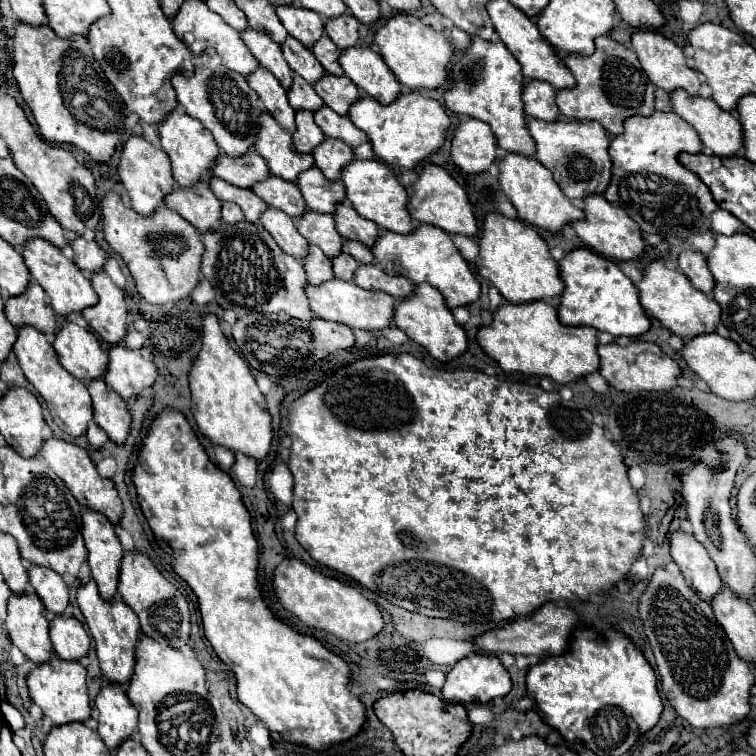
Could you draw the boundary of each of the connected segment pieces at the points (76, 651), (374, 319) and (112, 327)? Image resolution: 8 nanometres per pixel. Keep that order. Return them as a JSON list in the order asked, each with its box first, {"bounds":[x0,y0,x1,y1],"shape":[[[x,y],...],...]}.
[{"bounds":[51,614,89,660],"shape":[[[57,614],[51,620],[51,642],[59,658],[79,660],[89,650],[89,636],[75,616]]]},{"bounds":[305,278,393,332],"shape":[[[333,278],[331,282],[323,282],[319,286],[307,284],[305,294],[309,298],[311,312],[323,320],[333,320],[333,322],[343,322],[351,328],[363,328],[377,332],[385,326],[391,324],[393,316],[393,298],[385,292],[379,290],[363,290],[355,282],[343,282]]]},{"bounds":[81,272,127,344],"shape":[[[105,272],[91,274],[91,284],[99,300],[95,306],[89,306],[81,314],[87,320],[89,328],[105,342],[119,344],[127,332],[125,294]]]}]

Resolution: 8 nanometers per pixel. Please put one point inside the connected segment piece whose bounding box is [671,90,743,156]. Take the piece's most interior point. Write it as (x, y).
(720, 131)

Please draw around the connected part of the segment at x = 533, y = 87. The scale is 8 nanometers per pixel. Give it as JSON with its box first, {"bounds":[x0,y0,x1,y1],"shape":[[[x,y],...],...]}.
{"bounds":[523,80,559,120],"shape":[[[531,80],[523,88],[523,104],[525,104],[525,114],[539,118],[539,120],[555,120],[559,118],[559,110],[555,104],[555,92],[553,86],[541,80]]]}

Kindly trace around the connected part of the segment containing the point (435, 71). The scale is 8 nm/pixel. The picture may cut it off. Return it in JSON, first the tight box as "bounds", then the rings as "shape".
{"bounds":[373,12,453,90],"shape":[[[397,12],[375,32],[373,40],[379,46],[385,64],[393,70],[397,80],[407,88],[433,90],[447,80],[447,66],[451,64],[451,56],[453,56],[451,44],[443,36],[443,32],[433,30],[431,26],[423,24],[419,18],[405,12]]]}

